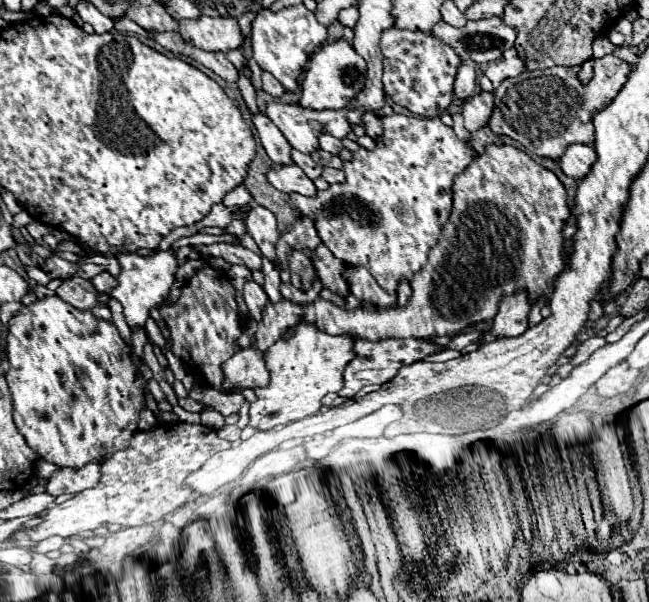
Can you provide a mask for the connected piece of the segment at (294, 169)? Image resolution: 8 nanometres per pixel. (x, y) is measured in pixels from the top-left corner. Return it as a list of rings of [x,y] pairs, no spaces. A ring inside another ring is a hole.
[[[293,163],[293,165],[287,165],[287,167],[273,167],[269,173],[267,173],[269,181],[283,193],[299,193],[299,195],[305,195],[305,197],[313,197],[317,193],[313,181]]]

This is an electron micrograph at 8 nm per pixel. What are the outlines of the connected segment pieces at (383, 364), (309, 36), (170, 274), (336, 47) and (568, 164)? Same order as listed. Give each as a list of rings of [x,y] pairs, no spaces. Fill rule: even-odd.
[[[355,337],[353,339],[353,353],[355,359],[347,363],[345,371],[343,371],[343,389],[339,391],[341,397],[347,399],[356,399],[364,395],[377,391],[381,388],[383,383],[391,381],[397,371],[405,365],[411,365],[419,359],[425,359],[427,355],[433,353],[441,353],[445,347],[431,341],[431,339],[383,339],[383,341],[365,341]]]
[[[303,5],[285,7],[277,13],[263,9],[252,23],[252,56],[263,71],[269,71],[285,91],[297,91],[299,77],[309,57],[327,41],[327,27],[317,23],[315,15]]]
[[[157,251],[151,257],[139,257],[139,255],[131,255],[131,253],[119,253],[117,261],[121,265],[121,273],[117,277],[117,285],[111,289],[111,297],[121,303],[123,307],[123,315],[127,325],[131,327],[131,331],[139,331],[147,317],[151,307],[159,305],[167,295],[169,295],[169,287],[175,279],[175,271],[177,271],[177,257],[175,251]]]
[[[339,39],[335,43],[323,45],[309,63],[305,79],[301,83],[301,99],[297,101],[305,109],[339,109],[345,107],[361,89],[365,79],[367,63],[363,57],[355,53],[355,49],[345,41]]]
[[[575,143],[575,145],[567,147],[567,151],[559,159],[559,163],[561,163],[565,175],[569,175],[569,177],[579,181],[589,173],[589,169],[595,163],[595,159],[597,159],[597,153],[595,153],[595,149],[591,145]]]

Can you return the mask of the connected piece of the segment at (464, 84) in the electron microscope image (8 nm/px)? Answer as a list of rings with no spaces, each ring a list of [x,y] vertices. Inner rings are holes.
[[[461,63],[457,77],[455,77],[455,97],[465,101],[469,99],[477,89],[477,75],[471,63]]]

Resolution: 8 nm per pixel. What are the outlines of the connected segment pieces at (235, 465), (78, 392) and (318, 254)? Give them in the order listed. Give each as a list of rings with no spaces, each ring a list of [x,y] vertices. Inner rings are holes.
[[[275,429],[275,431],[267,431],[267,433],[257,431],[257,433],[255,433],[253,437],[249,437],[247,441],[241,441],[241,445],[215,453],[201,469],[193,471],[193,473],[185,479],[185,485],[187,485],[191,491],[199,493],[199,495],[213,495],[219,487],[237,481],[251,461],[255,461],[257,457],[261,457],[261,455],[273,451],[281,441],[285,441],[285,431],[277,431],[277,429]]]
[[[57,295],[35,301],[11,319],[7,337],[9,371],[5,373],[13,395],[13,419],[19,433],[41,459],[57,467],[83,467],[91,461],[103,463],[115,451],[127,447],[137,431],[139,413],[145,407],[143,387],[137,383],[137,357],[127,347],[111,321],[97,319],[91,311],[79,311]]]
[[[323,243],[313,251],[313,259],[311,259],[311,263],[317,271],[319,281],[327,289],[331,289],[333,293],[347,297],[349,295],[349,283],[347,283],[347,277],[345,277],[347,263],[343,259],[337,259]],[[313,259],[317,259],[317,261],[313,261]]]

